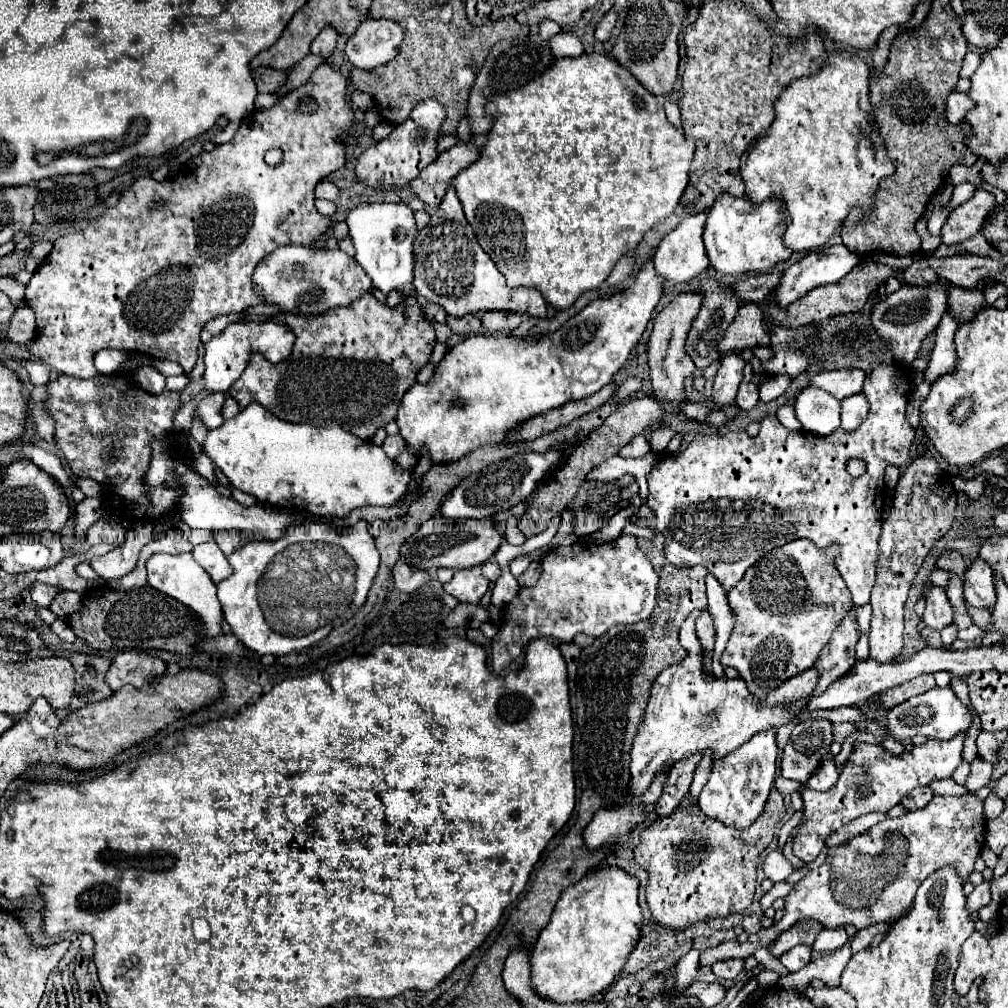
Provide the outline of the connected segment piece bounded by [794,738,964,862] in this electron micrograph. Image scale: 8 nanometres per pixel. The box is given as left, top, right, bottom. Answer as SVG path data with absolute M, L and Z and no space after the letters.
M962 738L928 740L898 758L878 744L858 746L858 750L850 754L834 788L828 792L802 792L806 812L800 822L800 834L794 838L794 856L798 856L802 862L812 862L824 848L826 836L830 836L840 826L868 812L888 812L892 806L900 804L900 800L910 794L910 790L928 786L932 780L952 776L952 772L962 764L962 742Z

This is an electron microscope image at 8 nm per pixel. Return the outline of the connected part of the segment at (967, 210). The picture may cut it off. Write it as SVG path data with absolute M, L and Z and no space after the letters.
M978 188L976 194L958 206L954 214L950 214L950 222L942 228L942 242L944 244L962 244L964 240L972 238L984 224L986 216L996 208L994 194Z

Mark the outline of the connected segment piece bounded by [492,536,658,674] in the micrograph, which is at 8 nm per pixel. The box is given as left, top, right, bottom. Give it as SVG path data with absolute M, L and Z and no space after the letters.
M620 536L614 544L592 544L576 542L572 546L560 546L546 554L542 560L542 576L534 588L520 588L516 598L502 608L502 622L498 634L492 638L492 668L496 674L502 672L512 660L520 656L520 650L534 638L554 638L560 642L572 642L580 632L588 636L602 636L616 624L636 624L648 618L656 606L658 574L650 560L636 546L636 536Z

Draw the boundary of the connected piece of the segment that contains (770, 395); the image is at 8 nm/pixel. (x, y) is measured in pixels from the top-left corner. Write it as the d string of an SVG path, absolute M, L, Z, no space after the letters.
M774 376L774 378L768 378L760 384L760 400L762 402L772 402L776 400L778 396L782 396L788 386L790 386L790 378L782 378L782 376Z

